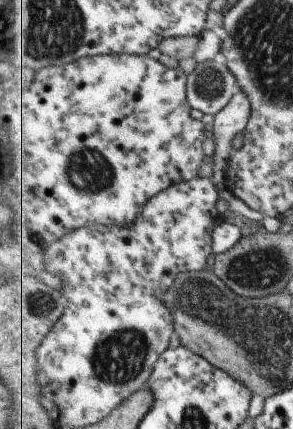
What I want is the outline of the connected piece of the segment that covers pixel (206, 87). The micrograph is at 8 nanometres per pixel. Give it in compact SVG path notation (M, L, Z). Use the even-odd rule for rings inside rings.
M200 62L188 74L188 100L193 109L217 115L239 92L239 82L221 62Z

